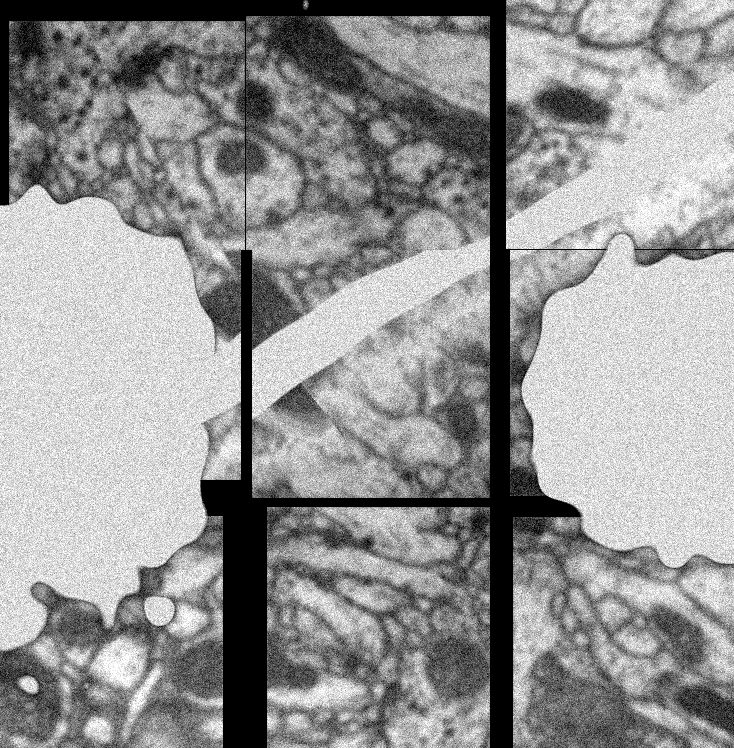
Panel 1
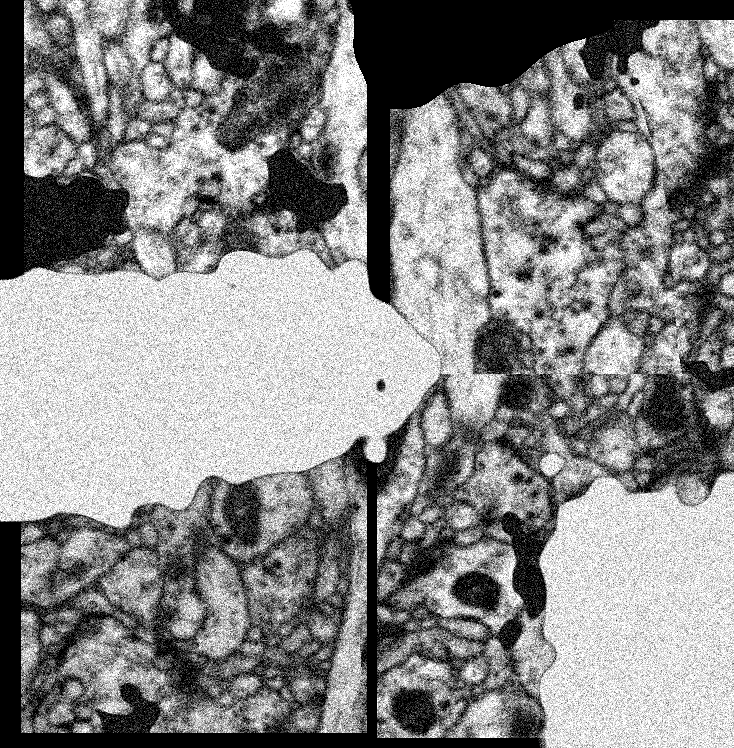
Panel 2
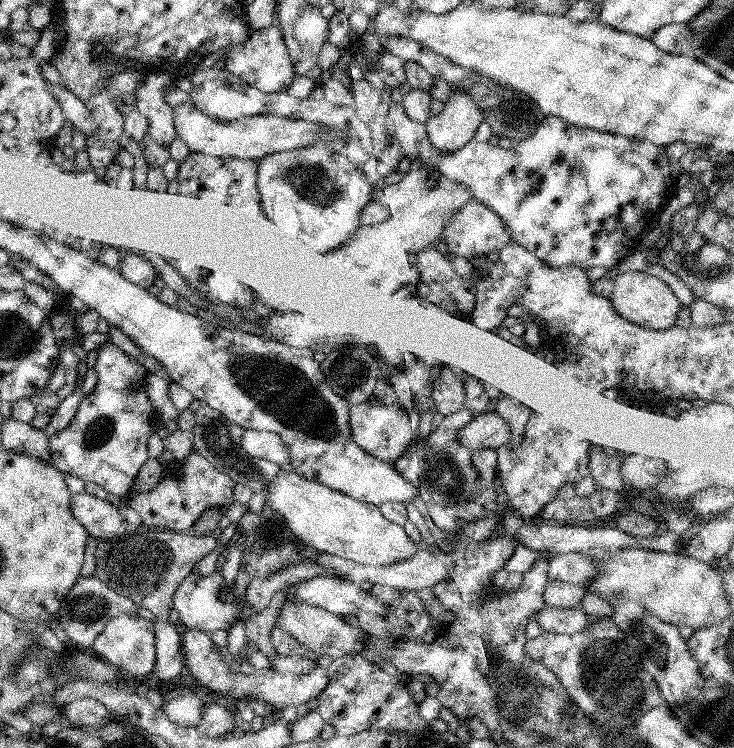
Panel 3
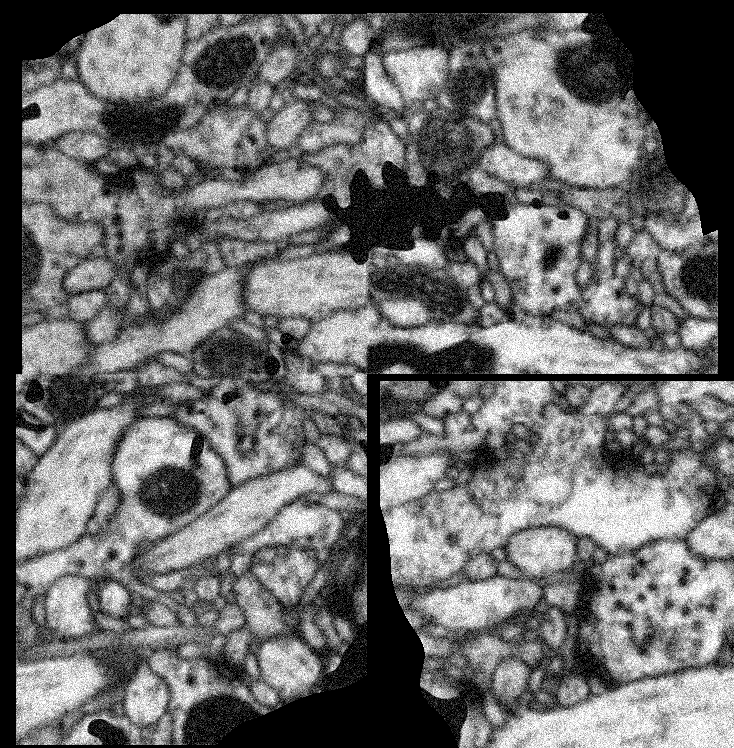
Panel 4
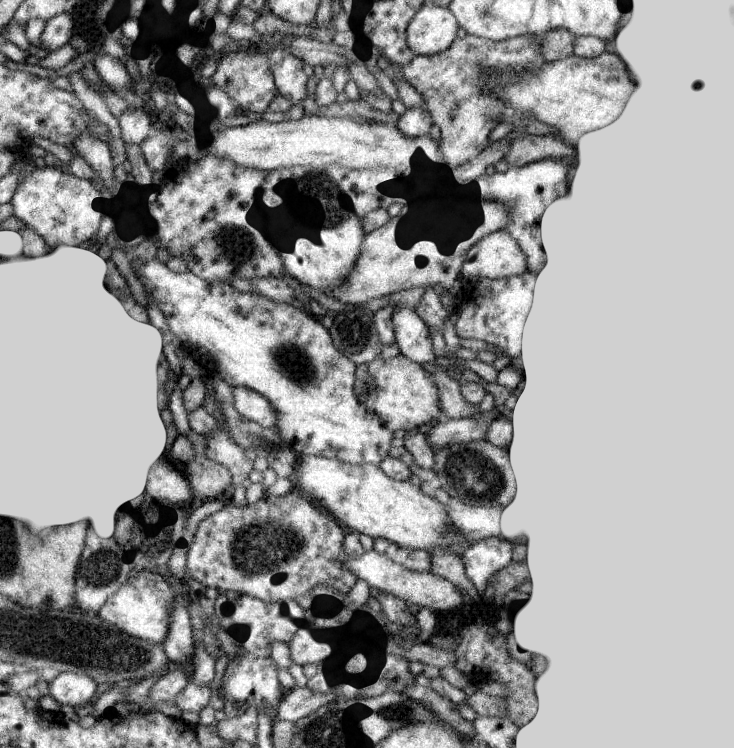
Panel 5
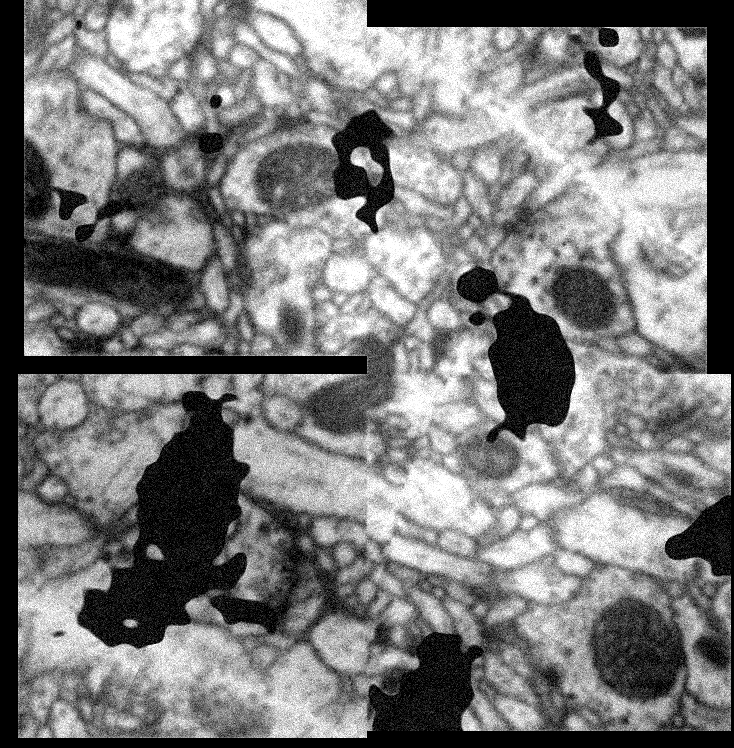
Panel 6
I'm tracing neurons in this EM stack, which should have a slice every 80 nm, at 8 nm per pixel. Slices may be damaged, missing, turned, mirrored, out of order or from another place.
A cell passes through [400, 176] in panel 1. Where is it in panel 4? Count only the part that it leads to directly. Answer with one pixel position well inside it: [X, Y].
[67, 616]

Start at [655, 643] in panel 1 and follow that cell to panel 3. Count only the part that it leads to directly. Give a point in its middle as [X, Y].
[557, 621]

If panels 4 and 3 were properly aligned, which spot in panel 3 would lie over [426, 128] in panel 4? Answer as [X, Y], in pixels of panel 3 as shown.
[152, 591]

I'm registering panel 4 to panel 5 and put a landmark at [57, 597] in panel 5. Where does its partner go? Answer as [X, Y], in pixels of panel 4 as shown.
[492, 48]

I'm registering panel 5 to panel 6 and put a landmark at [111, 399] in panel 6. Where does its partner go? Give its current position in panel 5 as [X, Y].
[476, 28]

